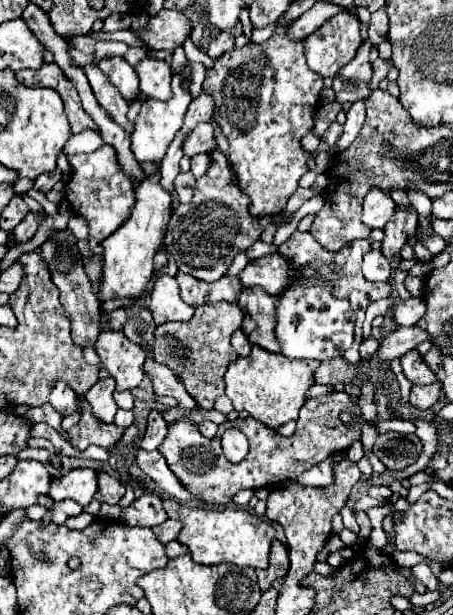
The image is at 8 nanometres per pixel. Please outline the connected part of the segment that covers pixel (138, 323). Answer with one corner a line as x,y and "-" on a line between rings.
135,307
133,313
129,313
129,321
123,325
123,333
129,341
141,345
143,349
149,345
153,345
153,331
155,331
155,323
153,317
149,313
149,309
143,307

